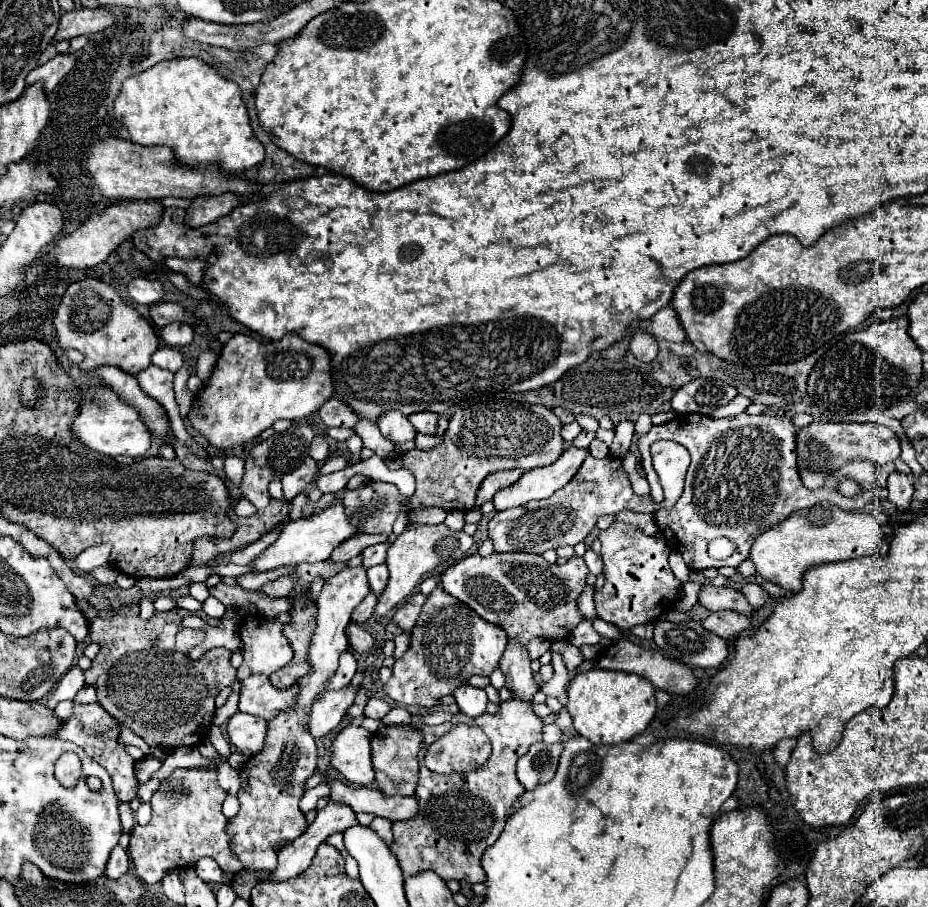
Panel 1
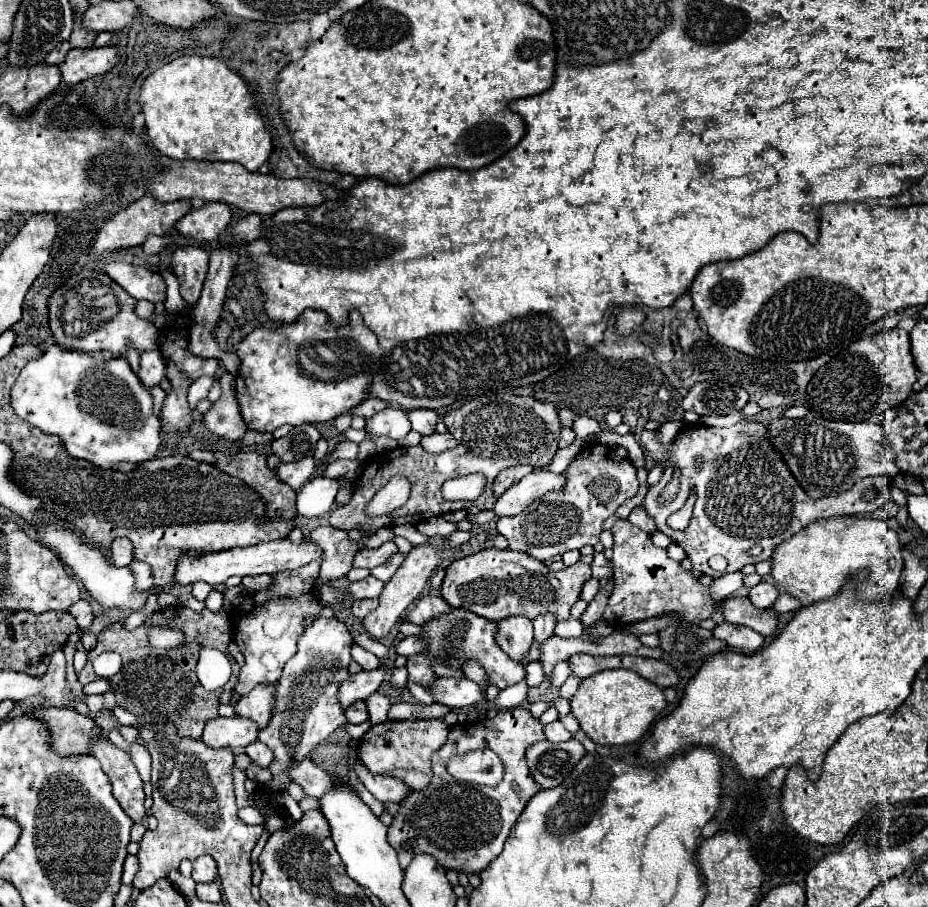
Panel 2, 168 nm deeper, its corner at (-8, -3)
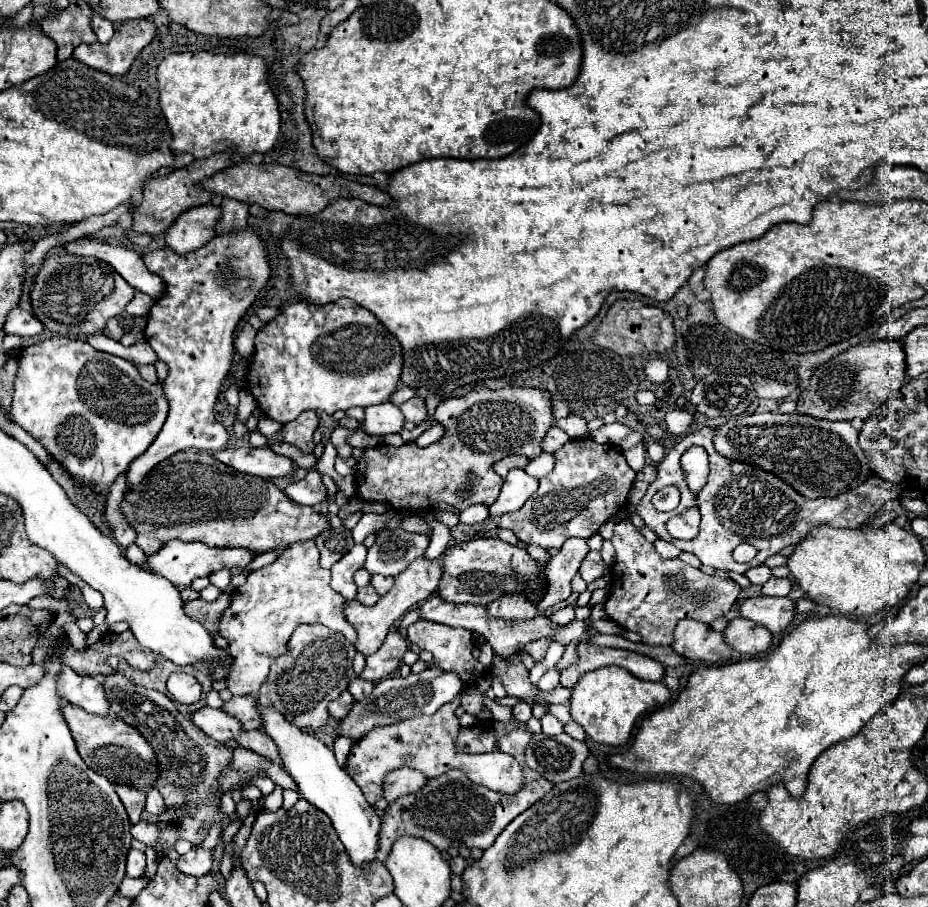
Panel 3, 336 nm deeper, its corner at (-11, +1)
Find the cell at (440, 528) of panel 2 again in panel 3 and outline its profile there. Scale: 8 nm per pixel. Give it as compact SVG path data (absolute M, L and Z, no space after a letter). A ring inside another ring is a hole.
M400 525L396 529L382 529L376 533L376 543L368 549L364 569L368 573L380 573L384 577L402 573L416 557L424 555L428 537L408 533Z

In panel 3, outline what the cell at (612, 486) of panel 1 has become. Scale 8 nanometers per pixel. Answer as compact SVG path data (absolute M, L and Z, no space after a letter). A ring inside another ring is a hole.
M570 439L554 453L554 459L556 465L552 473L538 481L538 491L526 505L500 519L500 527L514 531L520 541L536 543L544 549L560 549L568 537L590 539L596 535L598 527L626 505L628 491L636 477L622 451L612 443L600 445L592 439Z

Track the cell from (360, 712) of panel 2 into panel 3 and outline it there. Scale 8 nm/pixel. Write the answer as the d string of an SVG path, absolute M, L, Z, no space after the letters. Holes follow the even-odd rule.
M344 691L344 693L340 693L340 697L336 701L332 701L332 705L328 705L328 715L334 719L342 719L348 713L352 703L354 703L354 697L348 691Z

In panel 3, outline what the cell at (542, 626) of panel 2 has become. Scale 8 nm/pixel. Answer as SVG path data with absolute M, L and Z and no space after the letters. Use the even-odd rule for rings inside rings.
M570 537L568 541L564 541L564 545L558 549L558 553L554 557L550 557L548 567L546 567L548 593L536 605L538 611L544 611L550 605L566 601L566 597L570 597L570 593L572 593L572 585L570 585L572 577L578 573L580 561L584 559L584 555L588 551L590 549L588 549L584 539Z

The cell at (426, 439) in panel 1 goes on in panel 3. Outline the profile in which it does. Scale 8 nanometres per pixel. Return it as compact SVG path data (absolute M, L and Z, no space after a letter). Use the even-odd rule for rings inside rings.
M434 423L430 429L426 429L426 431L416 439L416 445L428 447L428 445L432 445L434 441L440 441L442 435L444 435L444 427L442 427L440 423Z

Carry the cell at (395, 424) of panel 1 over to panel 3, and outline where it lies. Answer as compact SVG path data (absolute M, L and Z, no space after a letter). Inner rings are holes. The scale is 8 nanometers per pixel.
M386 401L380 405L372 405L372 407L364 407L364 423L366 423L366 433L368 435L388 435L388 433L398 433L404 425L404 417L400 413L400 409Z

